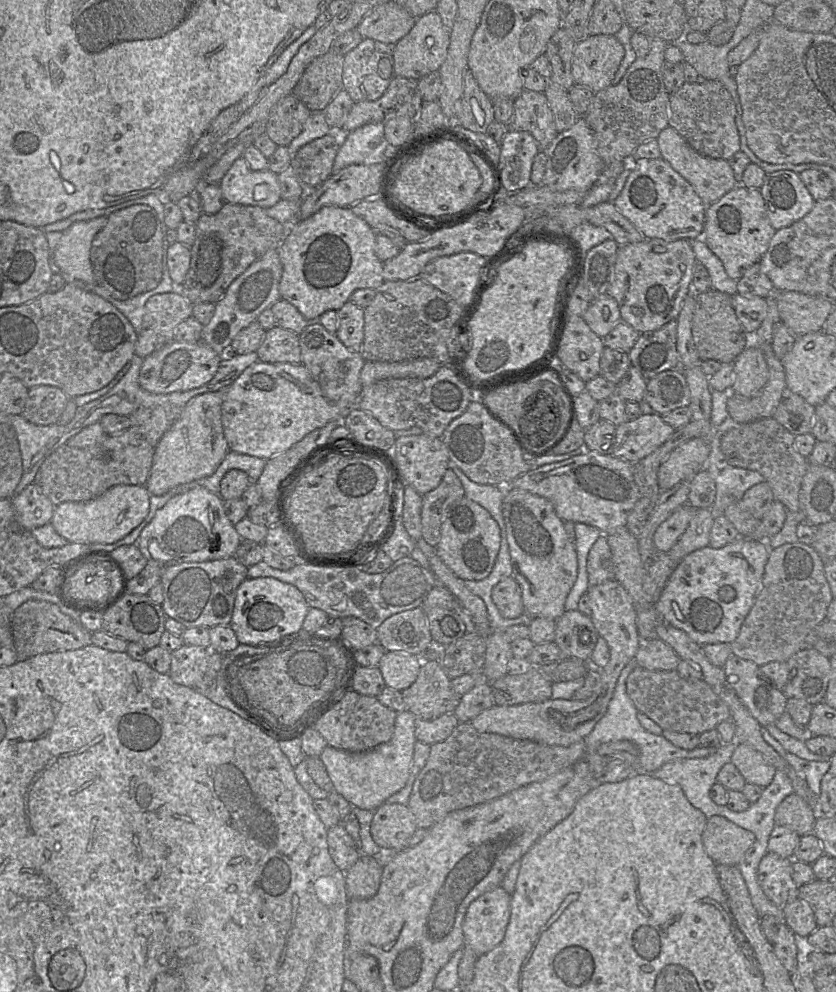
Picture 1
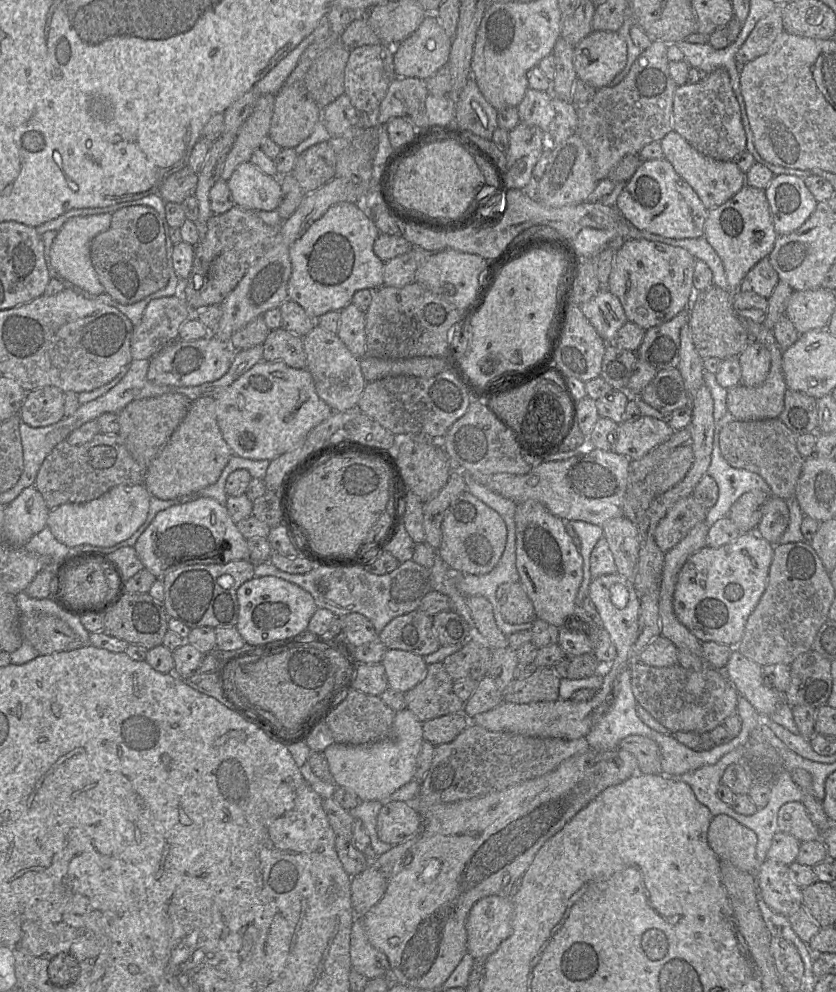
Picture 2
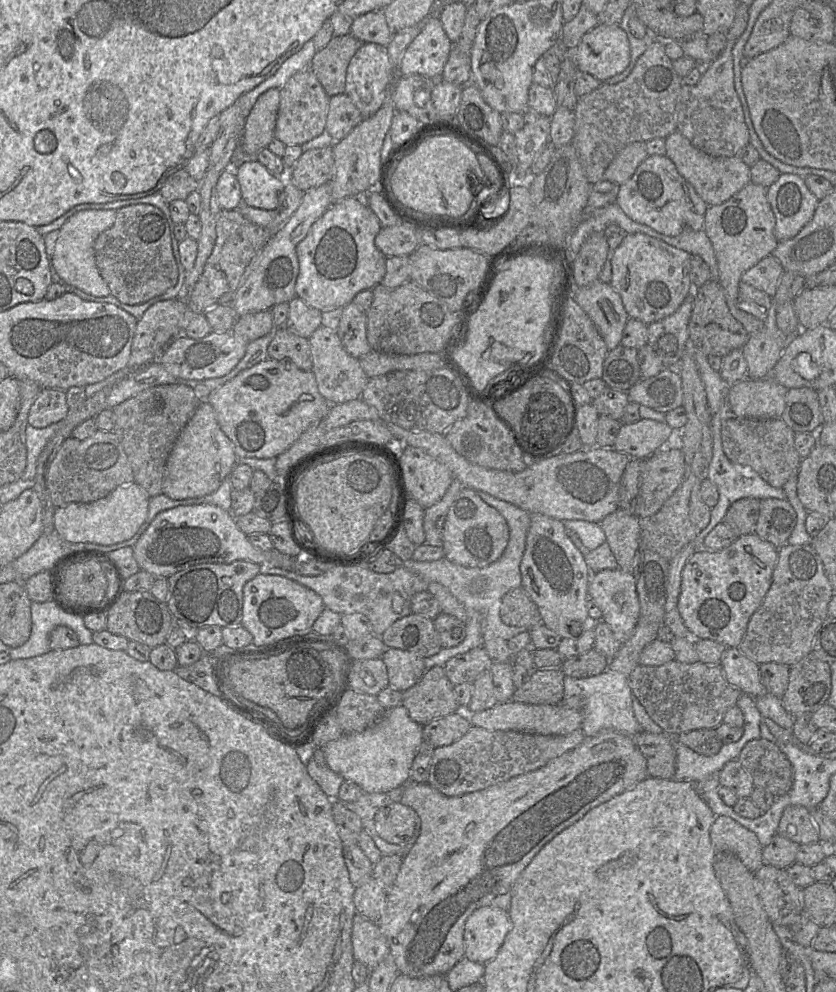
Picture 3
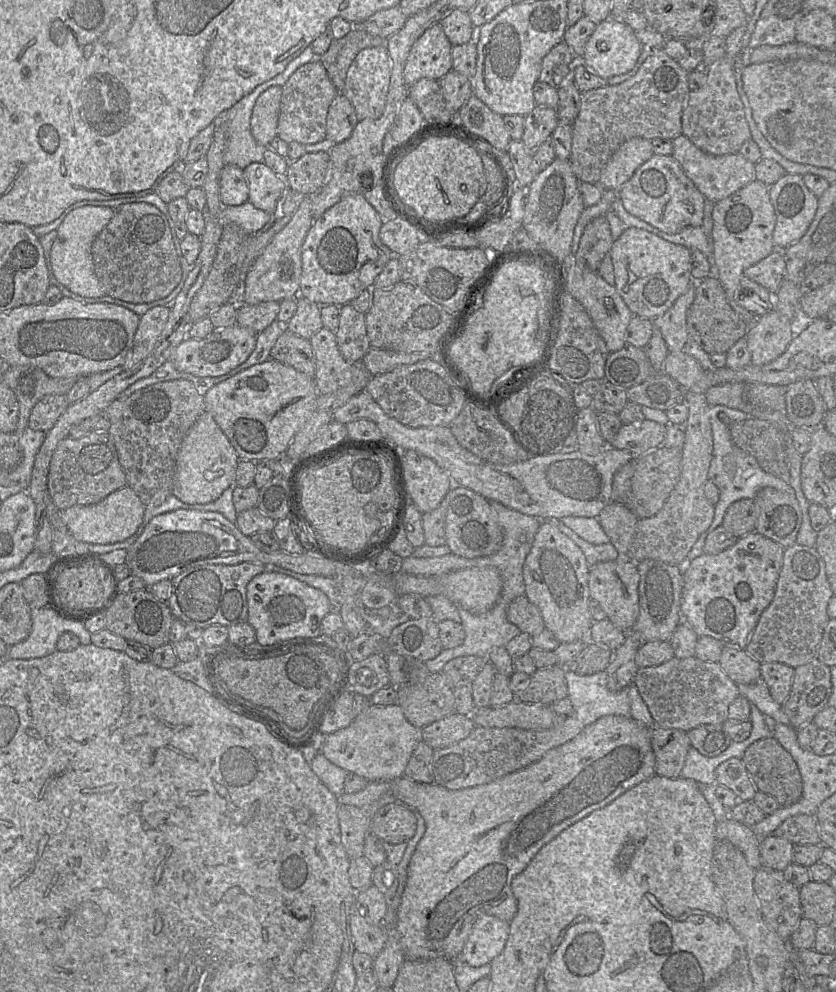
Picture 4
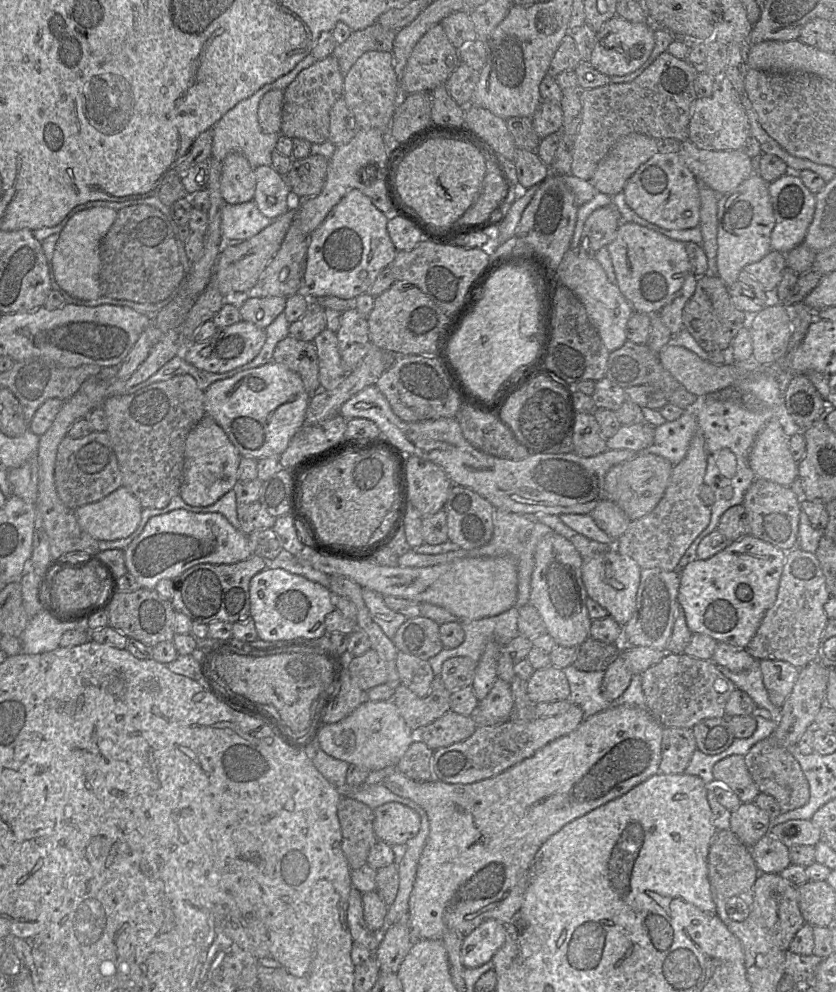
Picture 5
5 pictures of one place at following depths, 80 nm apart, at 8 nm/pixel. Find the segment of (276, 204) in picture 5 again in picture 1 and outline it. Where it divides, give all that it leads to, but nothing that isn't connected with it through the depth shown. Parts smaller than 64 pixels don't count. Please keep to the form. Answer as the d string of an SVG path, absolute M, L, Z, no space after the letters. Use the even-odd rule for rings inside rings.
M238 158L219 183L224 201L229 204L270 208L281 200L278 174L270 170L255 171L243 158Z

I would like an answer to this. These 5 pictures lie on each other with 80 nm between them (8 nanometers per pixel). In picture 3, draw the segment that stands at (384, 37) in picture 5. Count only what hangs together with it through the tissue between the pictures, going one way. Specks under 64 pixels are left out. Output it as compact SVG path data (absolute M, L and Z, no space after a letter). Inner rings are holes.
M350 34L334 36L314 55L309 69L315 74L329 97L345 92L348 64L363 44Z

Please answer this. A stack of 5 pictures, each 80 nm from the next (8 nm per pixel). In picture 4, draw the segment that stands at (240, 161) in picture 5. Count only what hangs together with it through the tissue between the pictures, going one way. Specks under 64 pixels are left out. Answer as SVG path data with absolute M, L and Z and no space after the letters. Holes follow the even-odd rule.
M233 165L223 167L219 194L224 207L238 206L248 201L249 189L243 169Z

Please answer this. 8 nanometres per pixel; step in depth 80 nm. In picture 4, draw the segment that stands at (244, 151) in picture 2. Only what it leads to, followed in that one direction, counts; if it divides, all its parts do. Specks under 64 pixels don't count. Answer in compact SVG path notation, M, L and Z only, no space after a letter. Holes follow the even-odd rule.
M271 86L257 98L250 119L251 133L256 142L269 147L277 136L282 88Z

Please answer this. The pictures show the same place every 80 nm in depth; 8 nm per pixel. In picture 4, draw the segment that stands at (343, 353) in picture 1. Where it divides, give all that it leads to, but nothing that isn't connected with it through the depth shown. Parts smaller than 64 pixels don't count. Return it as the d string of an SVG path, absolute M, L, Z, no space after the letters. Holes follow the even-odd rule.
M323 327L309 341L315 356L313 379L318 394L334 393L347 386L353 377L353 364L340 353L335 333Z

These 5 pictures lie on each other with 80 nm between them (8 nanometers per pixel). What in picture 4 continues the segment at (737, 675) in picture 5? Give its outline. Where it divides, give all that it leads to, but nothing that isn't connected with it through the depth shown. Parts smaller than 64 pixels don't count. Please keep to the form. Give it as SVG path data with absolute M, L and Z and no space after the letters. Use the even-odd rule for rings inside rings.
M759 679L752 684L737 684L741 696L744 696L752 705L755 705L762 714L772 717L778 724L790 725L788 716L782 705L771 697L766 683Z

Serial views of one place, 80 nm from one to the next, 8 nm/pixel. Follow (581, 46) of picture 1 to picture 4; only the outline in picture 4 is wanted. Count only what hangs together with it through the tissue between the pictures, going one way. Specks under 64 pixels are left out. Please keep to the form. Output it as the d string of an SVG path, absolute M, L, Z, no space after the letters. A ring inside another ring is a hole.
M609 17L596 25L580 61L607 80L632 70L640 52L635 31L620 18Z

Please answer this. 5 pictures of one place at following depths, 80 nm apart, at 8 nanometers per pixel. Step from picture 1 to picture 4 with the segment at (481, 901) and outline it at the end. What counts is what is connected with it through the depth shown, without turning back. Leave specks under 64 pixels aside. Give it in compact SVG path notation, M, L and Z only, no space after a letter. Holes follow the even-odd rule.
M480 915L463 947L461 960L473 967L489 964L503 951L509 926L507 921L495 916Z

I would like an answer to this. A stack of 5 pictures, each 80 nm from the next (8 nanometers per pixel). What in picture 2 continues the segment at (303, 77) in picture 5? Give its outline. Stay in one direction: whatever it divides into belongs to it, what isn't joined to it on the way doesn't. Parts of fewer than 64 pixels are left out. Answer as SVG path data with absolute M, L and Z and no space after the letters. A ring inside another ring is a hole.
M302 82L284 85L275 96L269 138L283 148L295 148L322 119L322 109L308 96Z

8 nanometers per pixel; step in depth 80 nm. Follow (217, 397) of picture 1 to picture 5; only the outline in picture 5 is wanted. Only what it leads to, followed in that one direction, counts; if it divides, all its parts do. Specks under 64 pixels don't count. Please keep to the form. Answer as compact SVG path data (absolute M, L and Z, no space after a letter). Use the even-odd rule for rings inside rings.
M209 415L189 432L185 440L183 479L179 496L190 506L210 506L234 488L241 455L223 429Z

